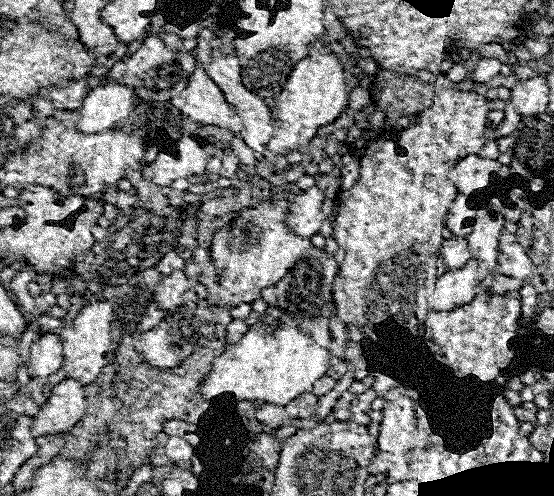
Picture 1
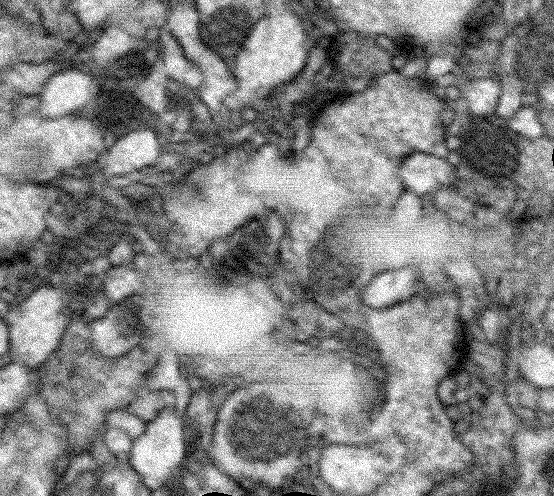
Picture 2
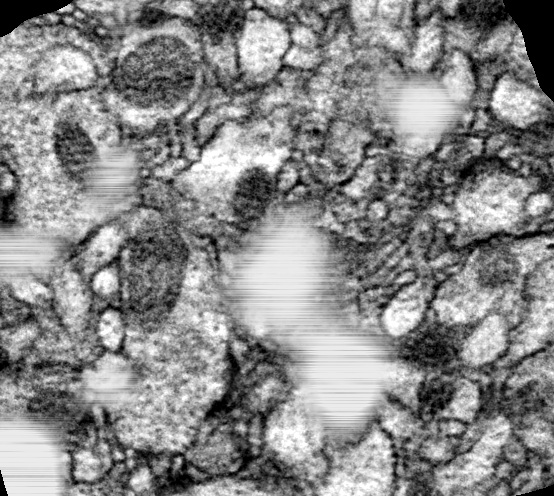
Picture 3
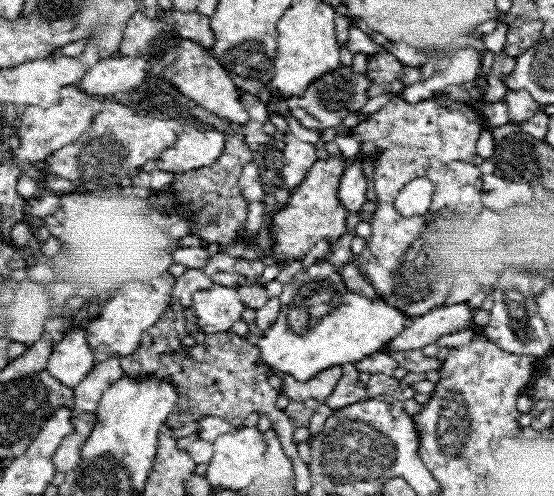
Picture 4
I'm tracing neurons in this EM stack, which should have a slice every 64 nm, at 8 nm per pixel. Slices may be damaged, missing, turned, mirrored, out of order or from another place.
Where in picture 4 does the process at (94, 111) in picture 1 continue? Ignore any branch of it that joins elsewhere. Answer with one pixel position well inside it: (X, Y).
(109, 77)

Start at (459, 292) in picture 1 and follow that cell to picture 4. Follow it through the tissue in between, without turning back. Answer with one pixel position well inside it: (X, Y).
(445, 320)

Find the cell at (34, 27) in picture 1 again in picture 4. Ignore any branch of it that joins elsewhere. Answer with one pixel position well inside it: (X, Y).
(61, 10)

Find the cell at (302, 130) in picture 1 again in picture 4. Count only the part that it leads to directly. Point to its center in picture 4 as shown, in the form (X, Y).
(308, 48)

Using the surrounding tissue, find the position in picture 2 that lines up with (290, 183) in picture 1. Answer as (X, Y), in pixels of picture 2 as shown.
(243, 141)

